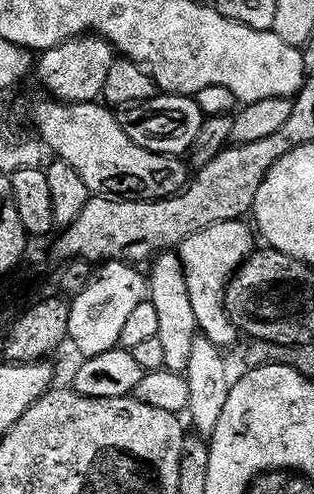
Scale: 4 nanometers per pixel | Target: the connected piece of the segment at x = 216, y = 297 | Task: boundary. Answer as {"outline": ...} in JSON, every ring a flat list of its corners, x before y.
{"outline":[[237,219,212,225,211,228,193,233,190,238,181,242,177,250,184,278,187,280,188,296,191,297,191,308,194,309,198,331,220,348,227,348,239,339,238,328,226,312,225,287,238,267,256,249,254,231,246,224,246,221]]}

